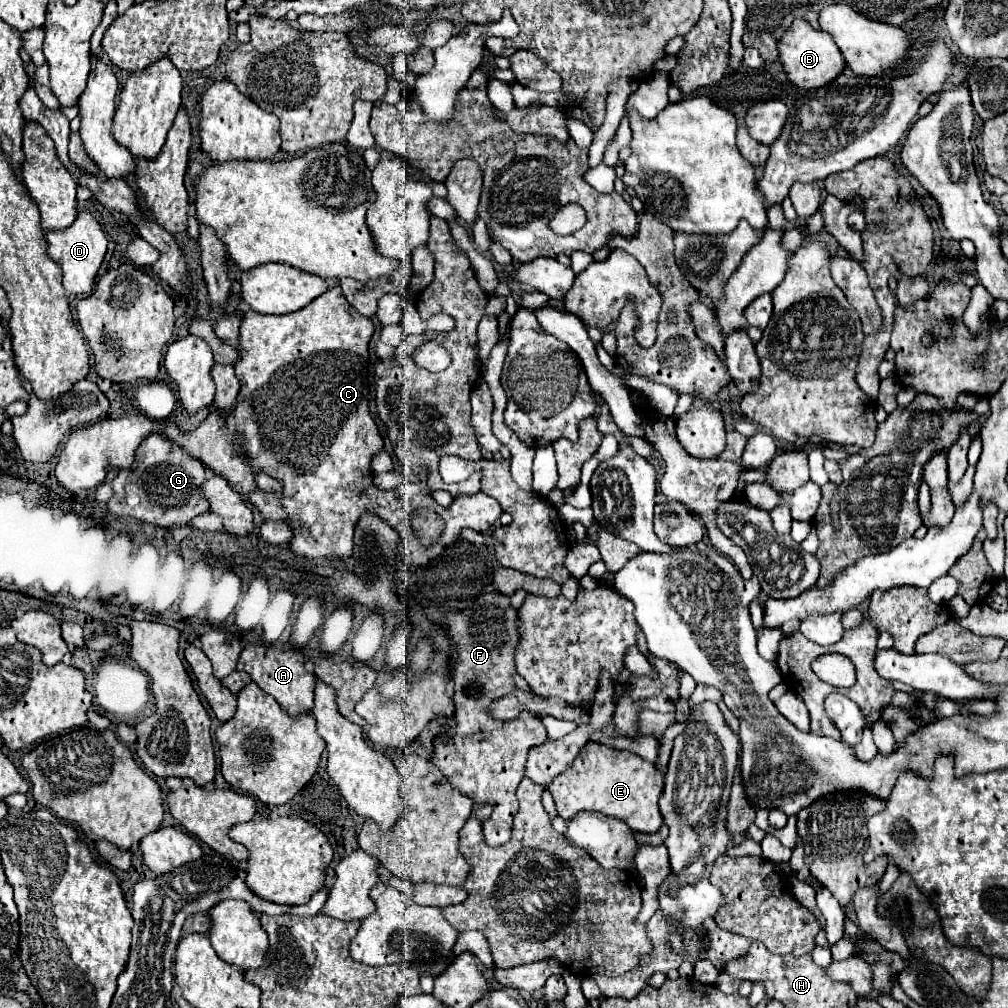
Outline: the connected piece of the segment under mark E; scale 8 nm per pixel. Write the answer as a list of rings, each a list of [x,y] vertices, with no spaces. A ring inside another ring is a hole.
[[[587,742],[577,758],[547,786],[561,818],[573,818],[579,810],[595,810],[625,820],[631,830],[655,832],[663,824],[657,800],[663,792],[663,774],[641,756],[607,744]]]

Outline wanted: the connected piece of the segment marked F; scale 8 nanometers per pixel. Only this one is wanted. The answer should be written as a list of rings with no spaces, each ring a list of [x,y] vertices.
[[[489,592],[479,594],[479,598],[473,600],[473,606],[467,606],[459,612],[447,612],[447,630],[451,636],[453,650],[457,654],[455,658],[455,726],[441,738],[435,738],[435,752],[433,762],[443,774],[451,780],[451,784],[461,790],[463,794],[471,796],[475,802],[489,802],[493,804],[493,814],[483,822],[483,834],[485,842],[489,846],[501,846],[511,838],[513,818],[517,814],[517,796],[515,790],[525,774],[525,760],[527,752],[533,746],[539,746],[547,740],[547,730],[541,724],[541,720],[531,712],[521,712],[513,720],[497,720],[489,712],[489,704],[503,698],[505,694],[515,692],[515,650],[519,644],[519,618],[517,610],[511,606],[509,596],[501,592]]]

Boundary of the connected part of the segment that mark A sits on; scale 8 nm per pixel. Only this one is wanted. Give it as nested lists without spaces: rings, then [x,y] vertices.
[[[261,642],[245,644],[237,670],[245,670],[251,674],[251,680],[257,682],[267,694],[271,694],[291,716],[301,712],[309,712],[313,706],[313,688],[315,676],[305,668],[305,656],[301,650],[279,650],[277,646],[267,646]]]

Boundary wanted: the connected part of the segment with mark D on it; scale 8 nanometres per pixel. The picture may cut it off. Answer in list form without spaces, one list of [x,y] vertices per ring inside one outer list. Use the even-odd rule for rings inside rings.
[[[79,212],[75,222],[69,228],[63,230],[51,230],[45,234],[47,238],[47,252],[49,256],[61,264],[63,268],[63,288],[69,296],[77,294],[91,294],[95,286],[95,276],[97,270],[103,262],[103,256],[107,252],[107,236],[101,228],[101,224],[89,214],[89,212]]]

